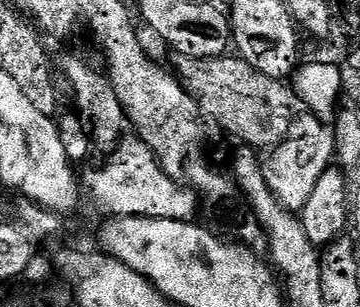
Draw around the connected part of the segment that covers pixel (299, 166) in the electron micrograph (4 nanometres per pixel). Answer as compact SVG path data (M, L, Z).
M305 63L294 74L293 88L300 96L302 104L307 109L309 107L328 127L321 130L317 137L290 136L268 154L270 157L264 162L263 168L271 192L286 209L299 213L311 197L317 180L330 167L336 154L335 131L332 125L336 122L339 112L339 104L337 105L339 95L343 93L341 68L338 64L331 63L309 63L307 65Z

